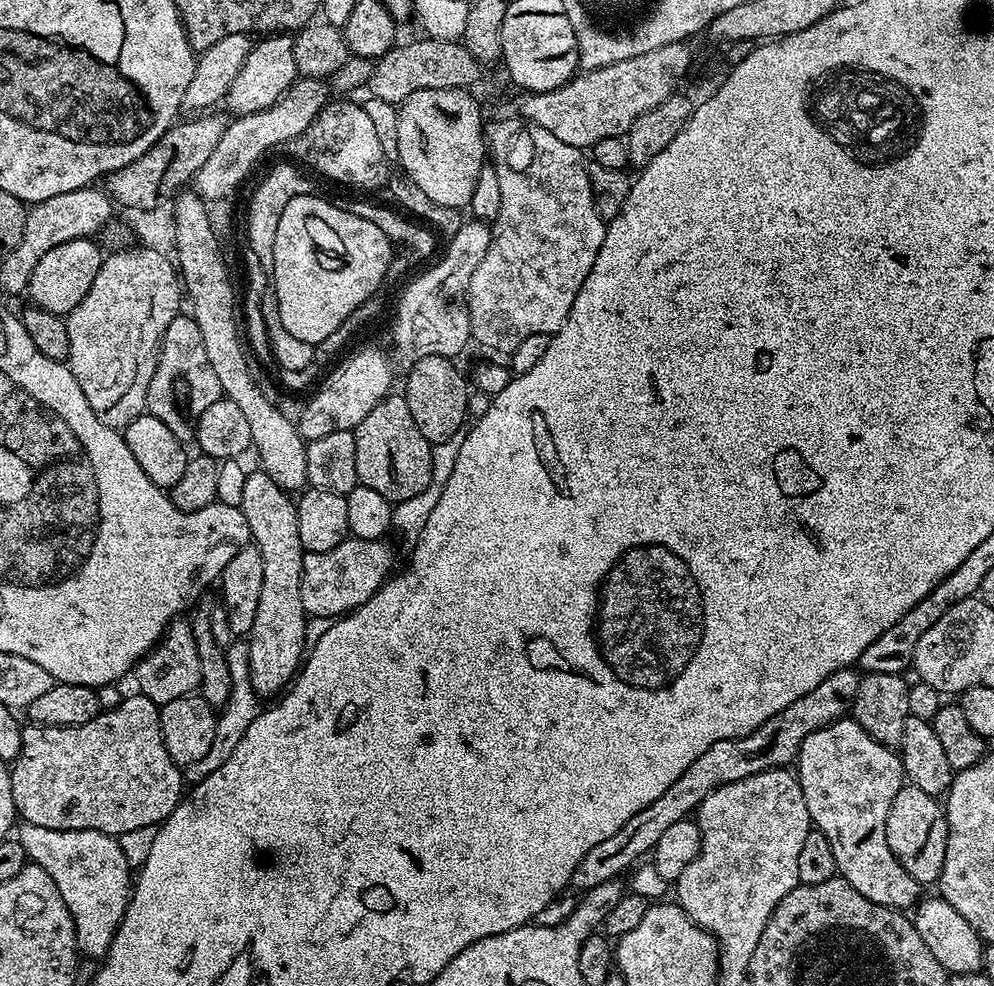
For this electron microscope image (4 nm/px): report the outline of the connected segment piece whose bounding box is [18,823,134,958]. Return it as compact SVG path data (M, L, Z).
M21 823L18 839L31 863L42 866L66 902L76 927L76 947L88 956L103 958L128 909L134 887L134 872L119 839L98 830L50 830Z

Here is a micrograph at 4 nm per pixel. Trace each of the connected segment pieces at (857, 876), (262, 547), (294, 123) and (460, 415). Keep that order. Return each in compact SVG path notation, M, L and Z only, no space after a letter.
M845 718L827 724L822 730L814 730L814 734L807 736L800 747L799 764L798 779L806 798L806 810L815 831L824 832L830 842L830 850L834 850L837 873L850 882L858 894L870 898L870 902L897 910L911 909L921 899L922 886L900 865L886 842L886 818L892 809L892 799L906 784L899 755L885 744L870 738L870 734L866 734L856 720Z
M263 470L248 472L240 509L250 526L251 543L262 554L262 594L258 614L249 630L248 677L257 696L283 693L291 685L306 656L306 626L309 617L302 606L302 558L305 550L298 538L296 500Z
M301 77L274 106L229 121L222 138L218 138L218 146L214 146L214 154L210 154L202 170L198 170L194 181L195 191L208 202L230 195L264 152L278 144L285 145L298 137L315 120L327 100L328 90L323 81Z
M428 356L414 362L412 368L408 369L404 376L402 394L406 398L406 406L410 406L410 414L414 417L418 430L422 430L422 438L429 440L432 445L457 435L465 427L464 419L468 416L468 392L470 393L470 384L466 379L465 373L463 376L452 364L454 363L449 358Z

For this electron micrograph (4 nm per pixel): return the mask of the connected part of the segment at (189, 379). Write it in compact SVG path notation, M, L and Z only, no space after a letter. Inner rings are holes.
M177 314L174 322L166 326L154 378L150 378L150 390L146 390L147 415L160 419L174 433L174 438L192 442L196 438L196 419L202 410L214 406L221 398L218 378L206 358L206 345L202 343L198 322L194 322L191 315Z

